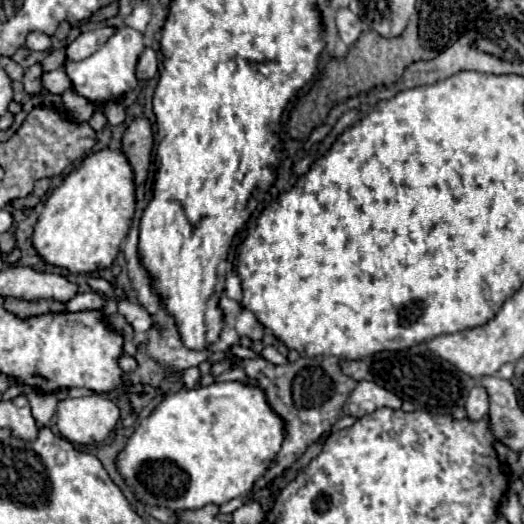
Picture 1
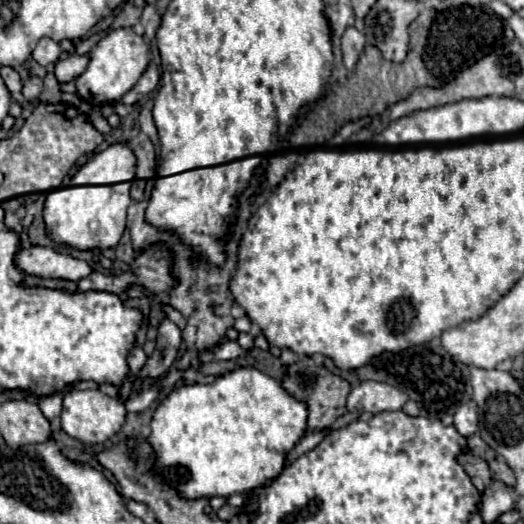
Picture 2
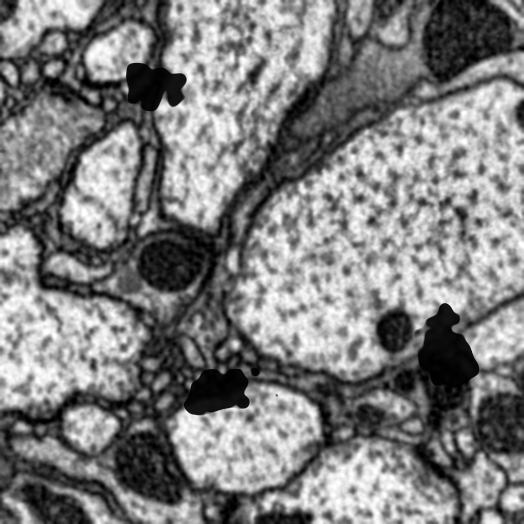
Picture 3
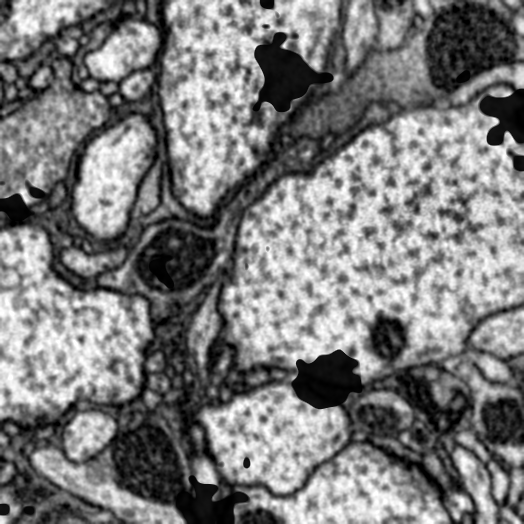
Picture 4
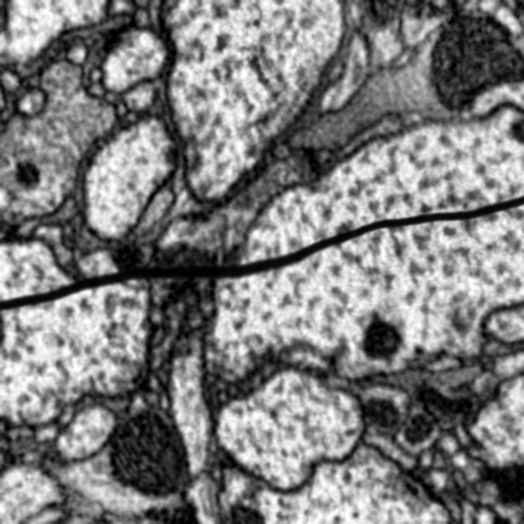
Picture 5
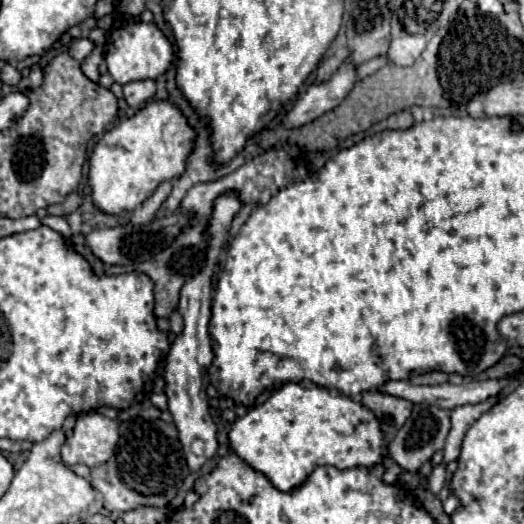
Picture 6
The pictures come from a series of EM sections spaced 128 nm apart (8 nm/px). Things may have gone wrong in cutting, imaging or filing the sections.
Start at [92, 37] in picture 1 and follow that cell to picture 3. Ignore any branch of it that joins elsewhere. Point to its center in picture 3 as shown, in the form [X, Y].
[56, 67]

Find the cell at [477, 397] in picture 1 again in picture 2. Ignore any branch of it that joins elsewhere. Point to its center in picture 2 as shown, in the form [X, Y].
[465, 420]

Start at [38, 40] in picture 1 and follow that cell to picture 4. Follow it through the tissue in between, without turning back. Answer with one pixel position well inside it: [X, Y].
[67, 47]

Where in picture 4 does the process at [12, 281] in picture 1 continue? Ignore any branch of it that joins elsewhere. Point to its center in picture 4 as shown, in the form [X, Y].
[87, 267]

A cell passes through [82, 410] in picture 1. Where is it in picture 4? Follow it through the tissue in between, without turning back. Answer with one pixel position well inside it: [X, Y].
[87, 434]

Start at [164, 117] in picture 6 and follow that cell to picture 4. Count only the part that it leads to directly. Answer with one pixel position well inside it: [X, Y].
[116, 161]

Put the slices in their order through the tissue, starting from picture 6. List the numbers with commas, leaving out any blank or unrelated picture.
6, 5, 4, 3, 2, 1

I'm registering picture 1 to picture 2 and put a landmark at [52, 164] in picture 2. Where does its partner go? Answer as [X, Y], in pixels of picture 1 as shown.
[51, 155]

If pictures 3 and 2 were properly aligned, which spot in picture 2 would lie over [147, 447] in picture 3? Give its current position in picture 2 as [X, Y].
[146, 442]

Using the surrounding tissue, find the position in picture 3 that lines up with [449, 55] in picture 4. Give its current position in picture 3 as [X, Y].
[449, 55]

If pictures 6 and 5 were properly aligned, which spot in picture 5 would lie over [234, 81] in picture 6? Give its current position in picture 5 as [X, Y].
[236, 90]

